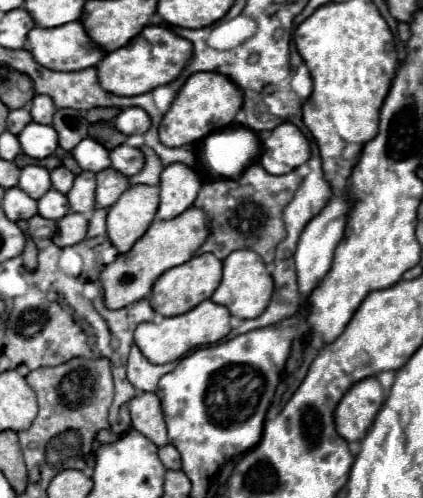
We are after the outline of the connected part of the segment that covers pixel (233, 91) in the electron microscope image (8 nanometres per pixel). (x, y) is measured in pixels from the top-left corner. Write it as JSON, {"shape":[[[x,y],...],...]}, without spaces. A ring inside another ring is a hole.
{"shape":[[[192,74],[186,84],[180,88],[176,100],[172,102],[170,110],[164,114],[164,120],[160,124],[160,142],[164,146],[184,146],[190,142],[198,142],[206,138],[208,134],[228,126],[234,122],[236,114],[242,108],[244,94],[240,86],[236,86],[228,76],[224,74]]]}

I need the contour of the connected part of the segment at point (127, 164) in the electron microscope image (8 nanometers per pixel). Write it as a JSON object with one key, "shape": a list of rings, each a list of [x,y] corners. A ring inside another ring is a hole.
{"shape":[[[120,144],[118,148],[114,148],[110,152],[110,160],[112,160],[112,168],[126,176],[138,174],[146,164],[144,152],[140,148],[128,146],[128,144]]]}

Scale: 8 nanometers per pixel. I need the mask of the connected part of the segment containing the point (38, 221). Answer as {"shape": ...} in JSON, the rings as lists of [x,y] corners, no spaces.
{"shape":[[[32,216],[28,220],[28,224],[30,224],[30,236],[34,242],[40,242],[44,238],[52,238],[52,234],[56,232],[56,222],[42,218],[42,216]]]}

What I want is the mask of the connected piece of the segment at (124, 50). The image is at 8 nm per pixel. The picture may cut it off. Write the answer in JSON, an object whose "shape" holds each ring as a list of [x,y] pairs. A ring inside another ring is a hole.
{"shape":[[[146,26],[136,38],[132,38],[132,42],[106,54],[100,66],[96,66],[96,70],[100,86],[106,92],[112,92],[116,96],[138,96],[176,80],[190,58],[192,42],[174,34],[166,26]]]}

